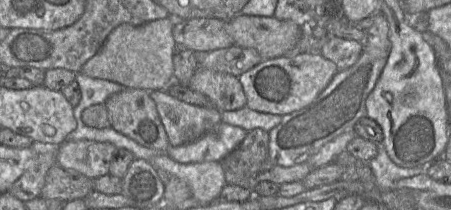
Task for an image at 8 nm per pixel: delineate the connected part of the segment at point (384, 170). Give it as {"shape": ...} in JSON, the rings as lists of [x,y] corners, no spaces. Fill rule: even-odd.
{"shape":[[[382,144],[377,145],[378,153],[368,162],[368,164],[371,168],[375,185],[380,190],[390,189],[393,182],[399,179],[413,177],[420,173],[425,173],[428,164],[414,168],[400,167],[390,159]]]}

